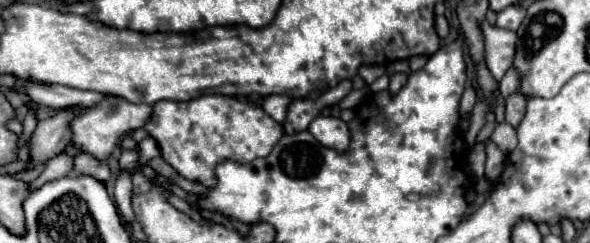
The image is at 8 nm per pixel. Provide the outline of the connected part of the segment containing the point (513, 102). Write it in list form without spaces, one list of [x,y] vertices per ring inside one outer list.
[[[514,92],[508,100],[506,100],[506,122],[512,128],[518,128],[520,120],[524,118],[524,108],[526,108],[526,100],[522,94]]]

